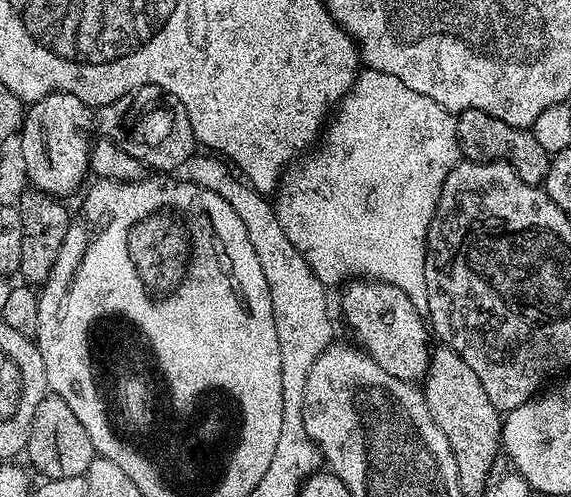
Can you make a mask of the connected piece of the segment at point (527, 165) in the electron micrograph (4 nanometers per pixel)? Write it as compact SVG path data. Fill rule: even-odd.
M480 109L459 111L456 118L458 149L463 160L471 163L506 163L520 173L520 181L533 187L545 184L551 156L542 148L540 141L536 141L533 130L513 127L500 121L500 117L492 117L492 113L484 113Z

